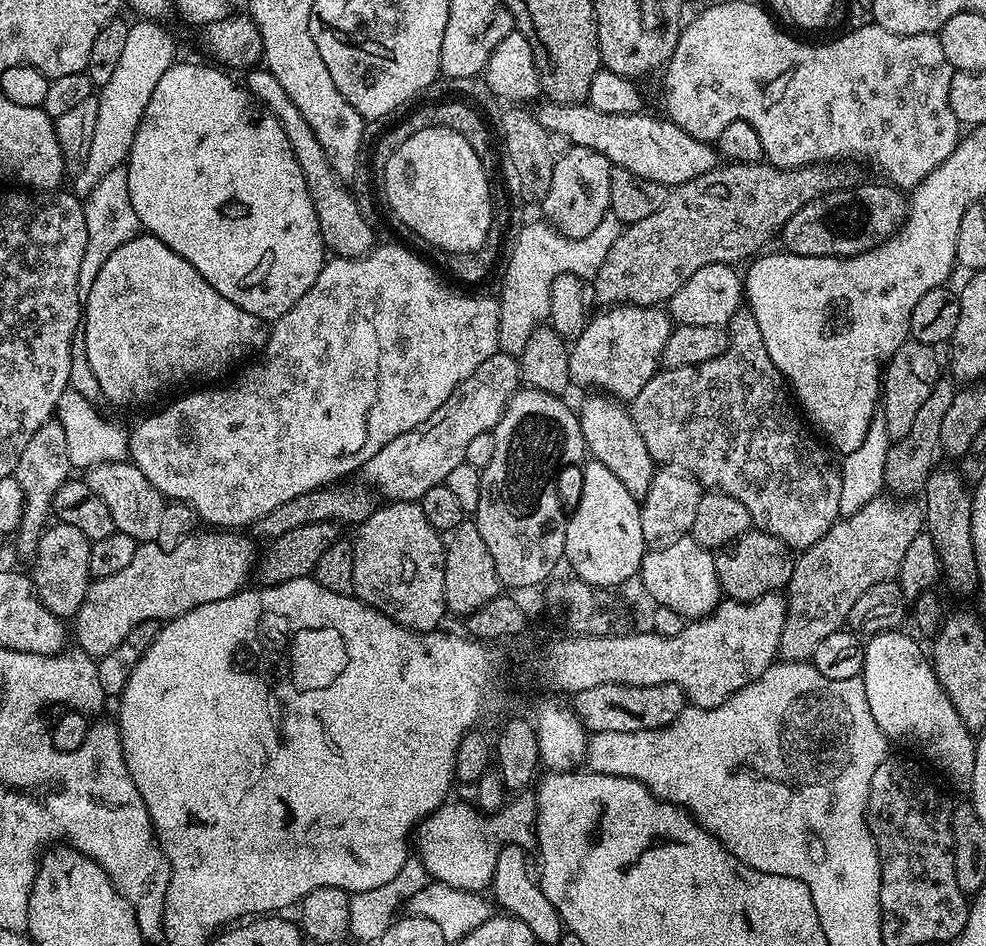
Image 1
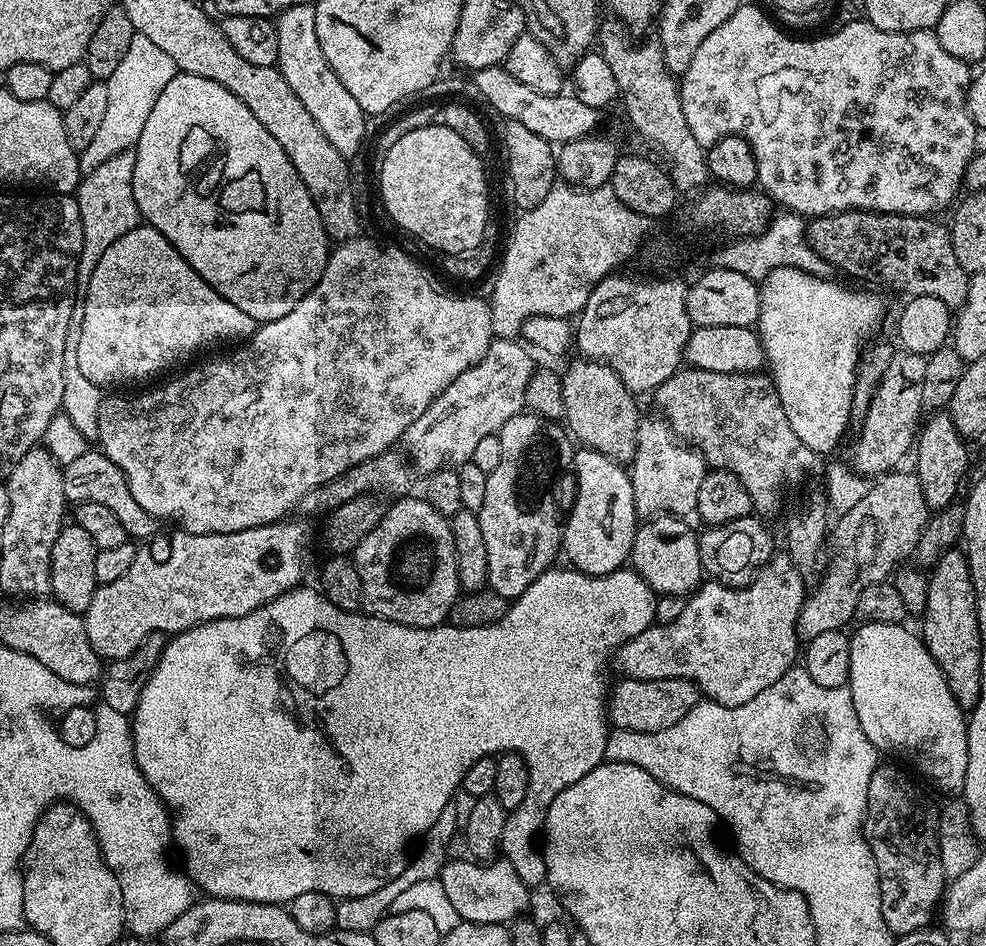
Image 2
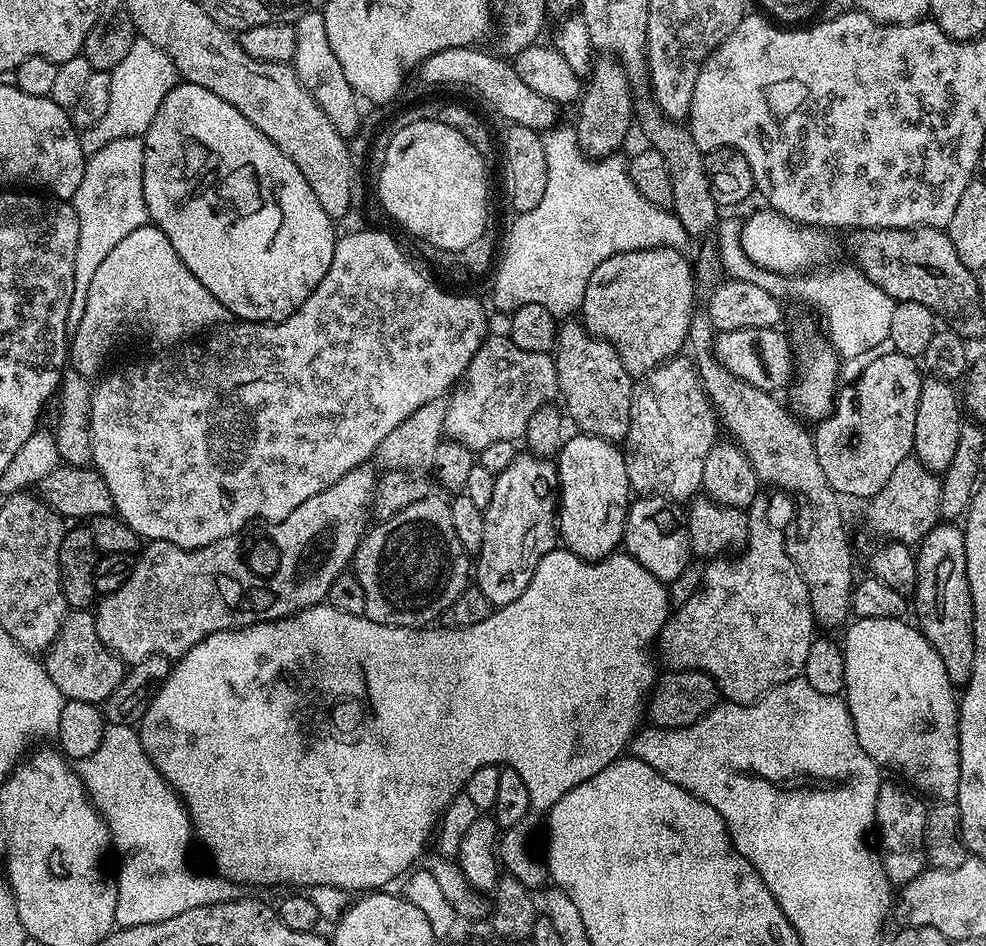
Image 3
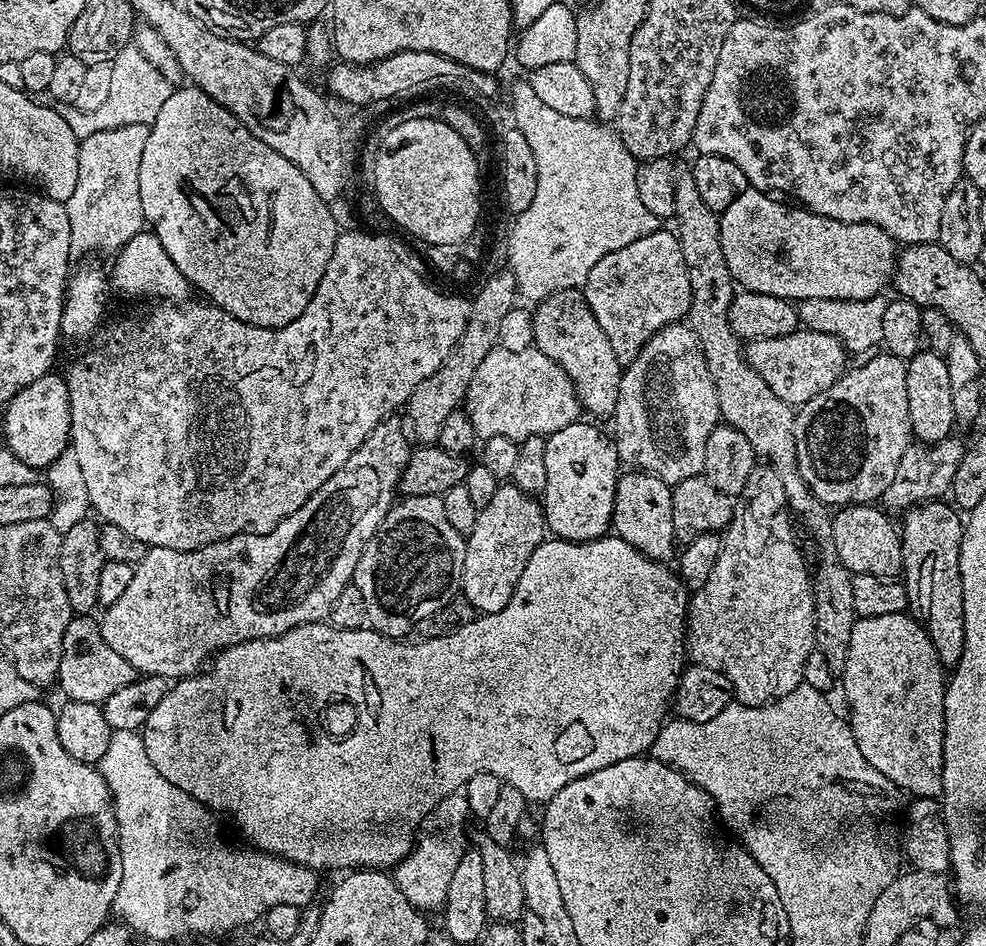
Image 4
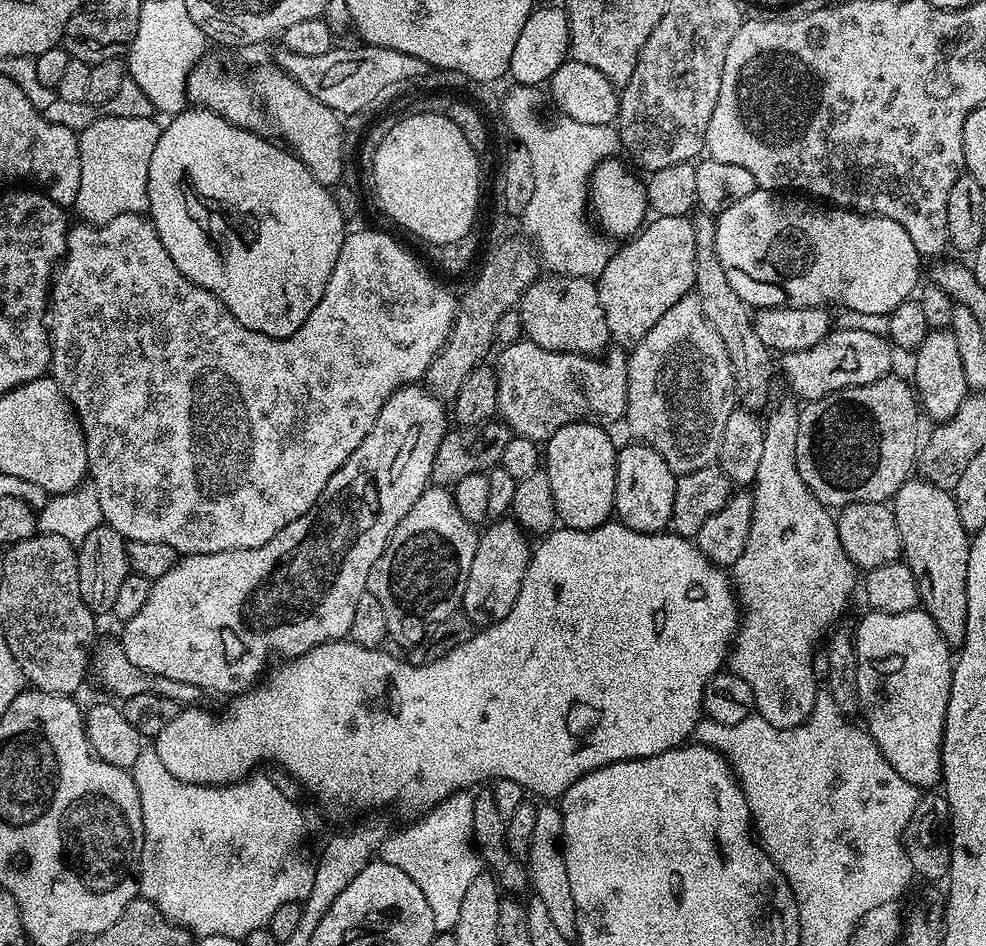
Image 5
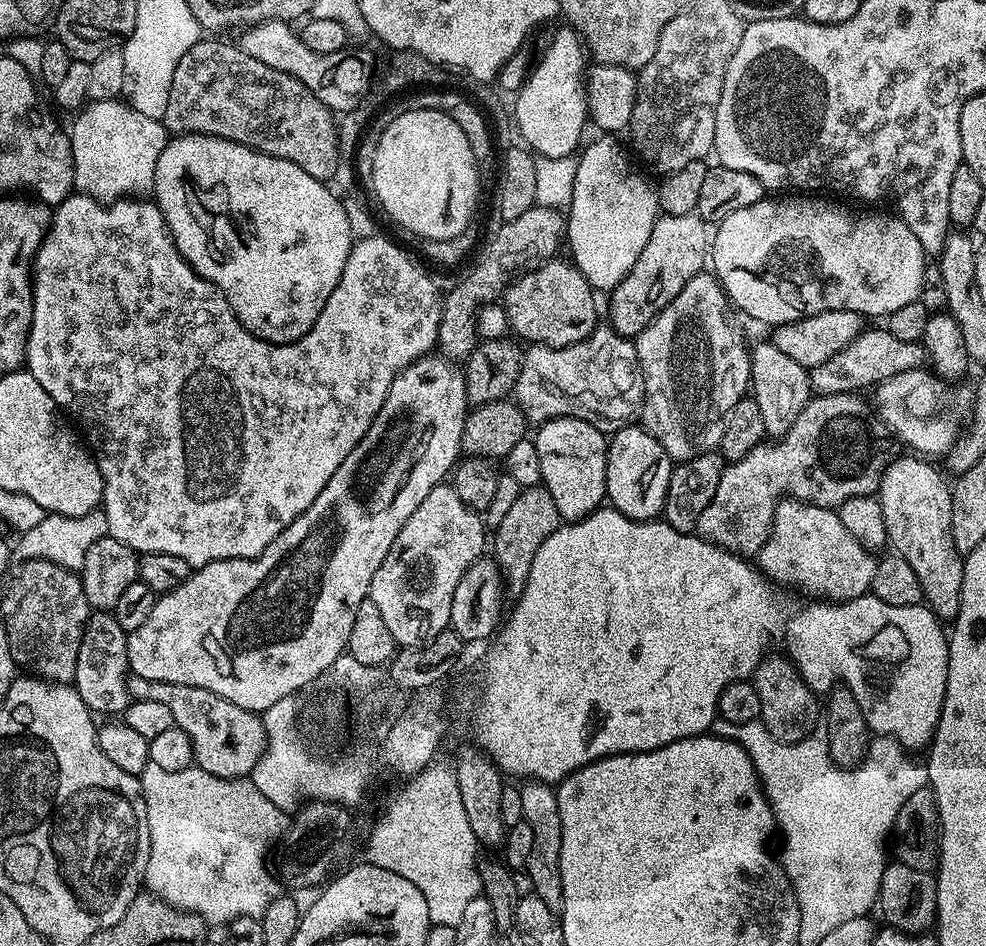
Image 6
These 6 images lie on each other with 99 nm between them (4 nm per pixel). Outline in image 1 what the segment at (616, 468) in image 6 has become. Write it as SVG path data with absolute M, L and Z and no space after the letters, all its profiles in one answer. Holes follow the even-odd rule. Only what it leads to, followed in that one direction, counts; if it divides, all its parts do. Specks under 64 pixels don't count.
M691 534L645 551L638 580L644 583L653 605L661 604L686 618L709 616L722 599L716 573L716 556L709 549L703 548Z

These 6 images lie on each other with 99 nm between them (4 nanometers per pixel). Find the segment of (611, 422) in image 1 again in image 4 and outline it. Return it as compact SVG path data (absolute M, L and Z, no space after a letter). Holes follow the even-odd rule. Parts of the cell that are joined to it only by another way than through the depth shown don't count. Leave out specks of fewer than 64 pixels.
M567 288L561 292L547 296L545 300L539 301L534 308L534 319L536 322L536 343L546 358L554 358L568 375L572 377L583 403L596 416L611 417L615 413L620 401L620 383L624 377L625 365L622 361L621 353L614 350L614 346L606 330L598 322L594 310L588 304L585 293L579 288Z

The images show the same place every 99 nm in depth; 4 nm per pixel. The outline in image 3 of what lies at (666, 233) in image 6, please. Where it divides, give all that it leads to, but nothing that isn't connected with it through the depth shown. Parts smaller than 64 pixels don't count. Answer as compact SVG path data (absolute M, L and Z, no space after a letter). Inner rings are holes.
M651 248L606 258L586 282L582 323L592 335L610 342L634 378L681 355L688 342L698 281L693 265L678 248Z

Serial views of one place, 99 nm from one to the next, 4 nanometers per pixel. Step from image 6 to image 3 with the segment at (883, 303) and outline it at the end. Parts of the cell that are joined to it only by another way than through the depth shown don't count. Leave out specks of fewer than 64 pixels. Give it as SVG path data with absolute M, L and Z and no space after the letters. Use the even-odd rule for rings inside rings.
M767 206L761 208L761 212L754 213L748 221L744 220L740 229L742 250L746 250L750 262L771 272L785 274L804 274L823 265L820 263L828 256L828 244L824 241L823 231L794 222Z

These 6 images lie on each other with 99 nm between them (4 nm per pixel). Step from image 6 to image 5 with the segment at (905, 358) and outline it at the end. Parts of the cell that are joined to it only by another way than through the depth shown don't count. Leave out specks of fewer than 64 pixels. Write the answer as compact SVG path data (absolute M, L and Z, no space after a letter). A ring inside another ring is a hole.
M837 327L829 330L818 346L810 346L810 350L783 353L779 357L778 368L784 371L784 380L789 388L787 391L801 401L811 402L843 388L866 386L881 380L893 371L892 352L894 345L887 336L870 334L870 330Z

